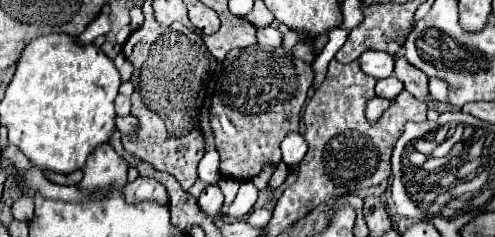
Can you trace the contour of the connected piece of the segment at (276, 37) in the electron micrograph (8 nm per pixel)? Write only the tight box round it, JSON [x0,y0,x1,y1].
[256,26,282,48]

